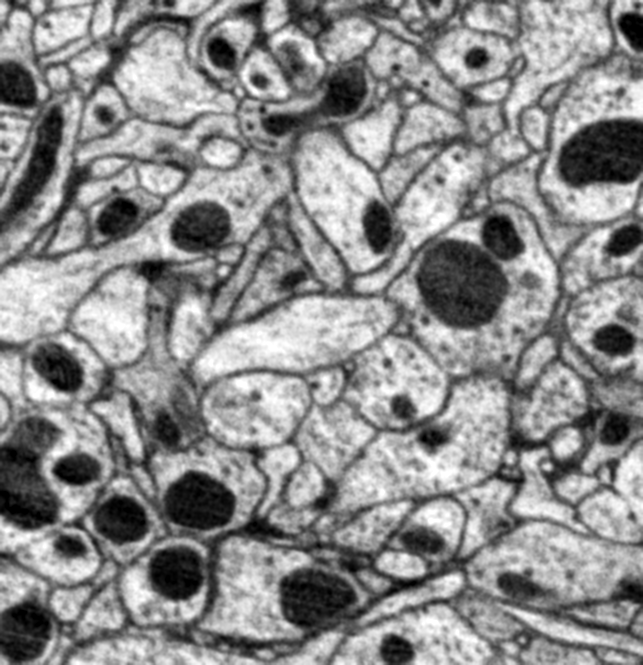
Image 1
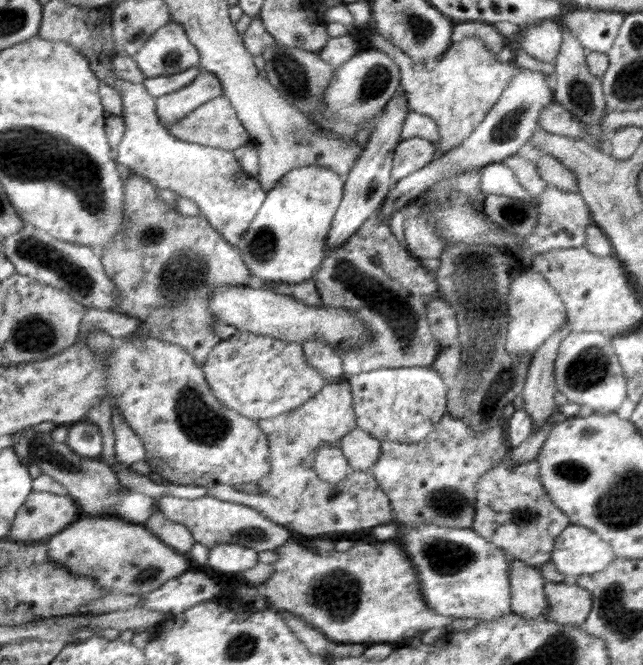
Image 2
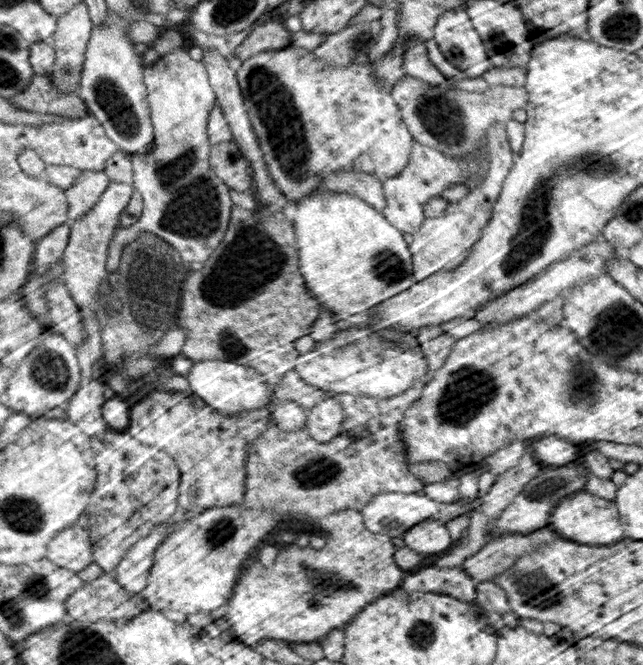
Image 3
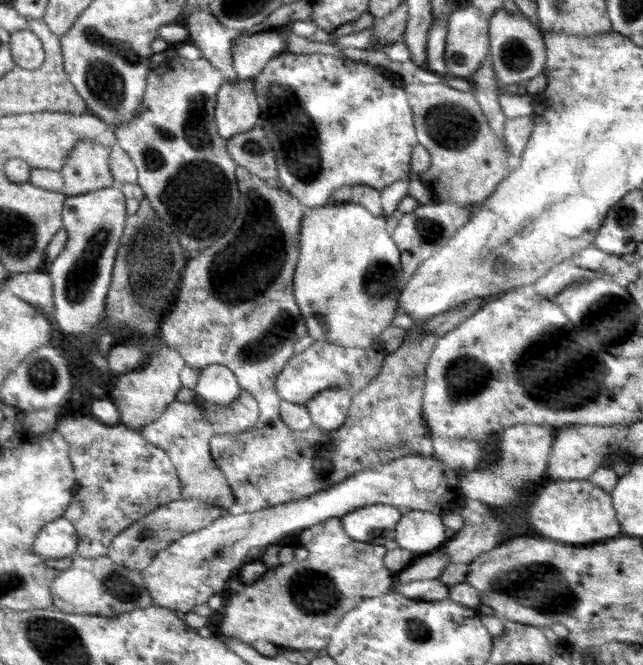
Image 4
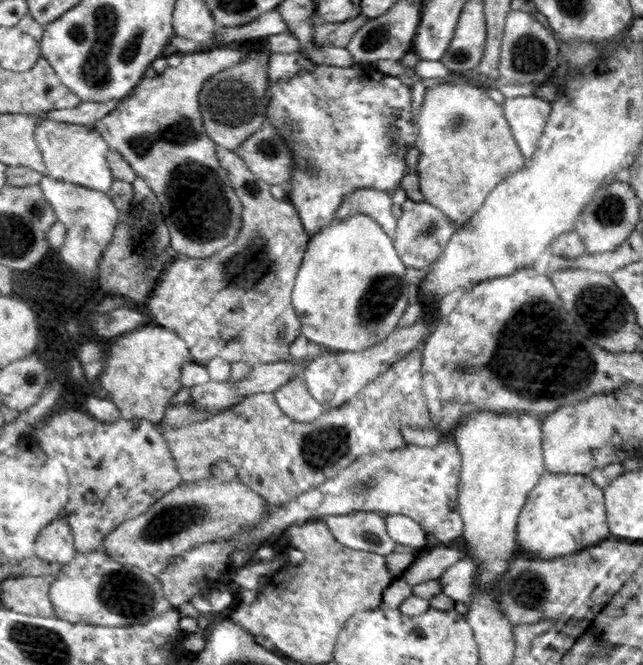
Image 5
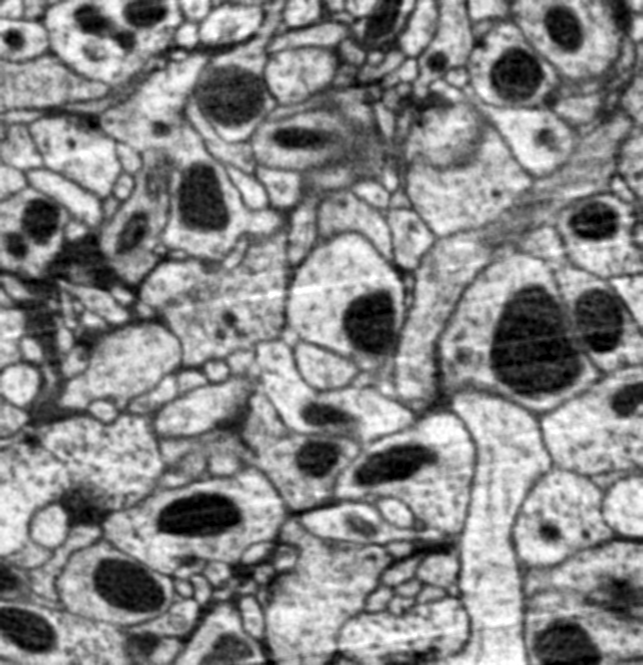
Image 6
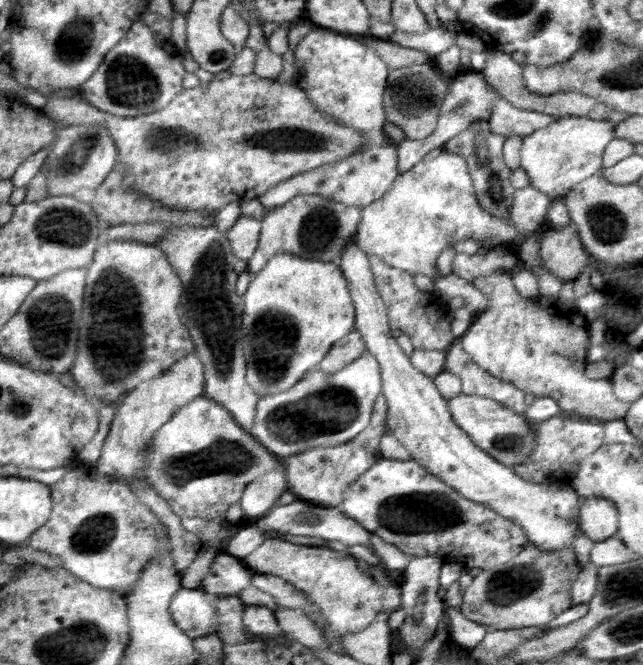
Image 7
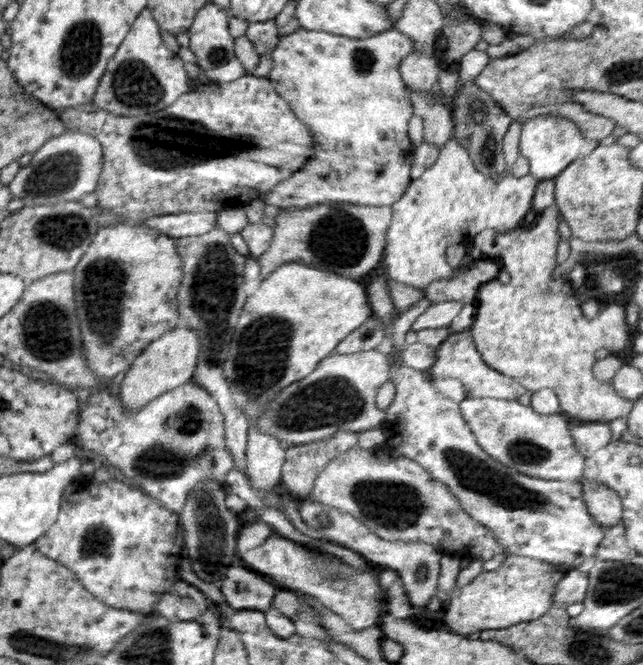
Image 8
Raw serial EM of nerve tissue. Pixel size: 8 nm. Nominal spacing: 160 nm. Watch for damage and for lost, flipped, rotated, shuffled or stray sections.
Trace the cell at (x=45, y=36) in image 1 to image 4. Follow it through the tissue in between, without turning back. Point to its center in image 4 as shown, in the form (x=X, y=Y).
(x=0, y=15)

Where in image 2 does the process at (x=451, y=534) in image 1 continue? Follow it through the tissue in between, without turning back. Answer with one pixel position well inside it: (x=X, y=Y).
(x=211, y=522)

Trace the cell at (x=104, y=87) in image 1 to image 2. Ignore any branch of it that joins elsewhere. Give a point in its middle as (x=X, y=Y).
(x=555, y=120)

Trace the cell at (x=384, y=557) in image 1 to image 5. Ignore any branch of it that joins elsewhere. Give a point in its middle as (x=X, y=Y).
(x=401, y=530)

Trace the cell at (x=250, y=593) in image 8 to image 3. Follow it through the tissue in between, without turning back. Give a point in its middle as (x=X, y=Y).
(x=620, y=589)

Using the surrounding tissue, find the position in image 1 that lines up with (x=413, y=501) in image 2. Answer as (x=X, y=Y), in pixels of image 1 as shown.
(x=229, y=501)

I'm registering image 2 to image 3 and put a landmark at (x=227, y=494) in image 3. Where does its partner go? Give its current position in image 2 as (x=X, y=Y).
(x=417, y=504)

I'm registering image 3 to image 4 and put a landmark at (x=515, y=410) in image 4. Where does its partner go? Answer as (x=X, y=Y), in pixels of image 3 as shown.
(x=524, y=417)

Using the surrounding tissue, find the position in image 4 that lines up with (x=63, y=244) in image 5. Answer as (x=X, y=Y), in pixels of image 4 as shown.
(x=70, y=250)

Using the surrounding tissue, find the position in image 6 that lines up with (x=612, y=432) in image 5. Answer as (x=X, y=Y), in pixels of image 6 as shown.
(x=615, y=439)

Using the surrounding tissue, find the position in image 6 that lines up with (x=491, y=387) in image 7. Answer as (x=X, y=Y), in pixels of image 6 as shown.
(x=151, y=387)

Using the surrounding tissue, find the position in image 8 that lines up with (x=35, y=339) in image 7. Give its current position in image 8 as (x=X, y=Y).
(x=20, y=338)

